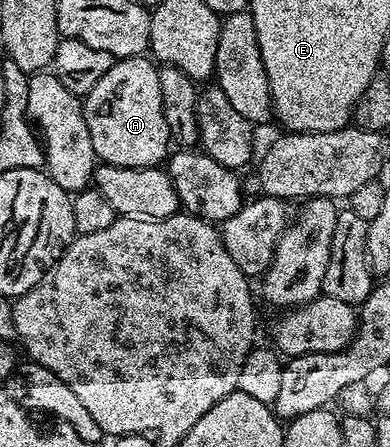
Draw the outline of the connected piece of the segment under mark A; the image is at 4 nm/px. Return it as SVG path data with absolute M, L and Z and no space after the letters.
M150 56L116 60L115 65L109 67L109 71L105 71L105 76L94 85L93 91L89 91L87 96L82 98L81 104L85 123L89 127L89 139L93 139L93 151L102 164L149 169L158 166L168 156L167 144L172 144L173 138L171 128L165 123L159 70Z

